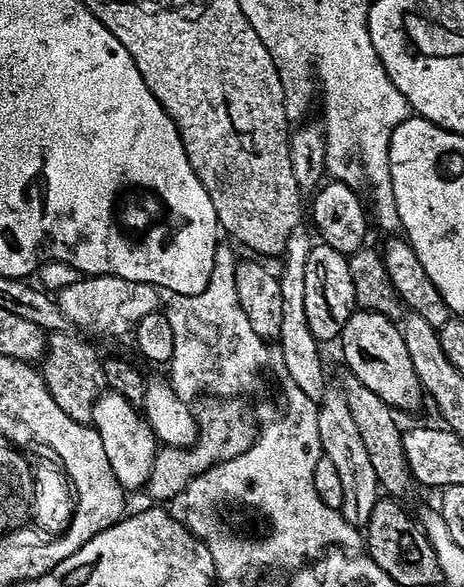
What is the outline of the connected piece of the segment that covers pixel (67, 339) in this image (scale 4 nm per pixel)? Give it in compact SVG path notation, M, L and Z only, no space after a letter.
M72 332L49 333L44 356L39 361L39 374L45 381L47 391L80 425L88 425L93 420L93 408L98 397L106 388L105 373L101 369L102 358L80 336Z

